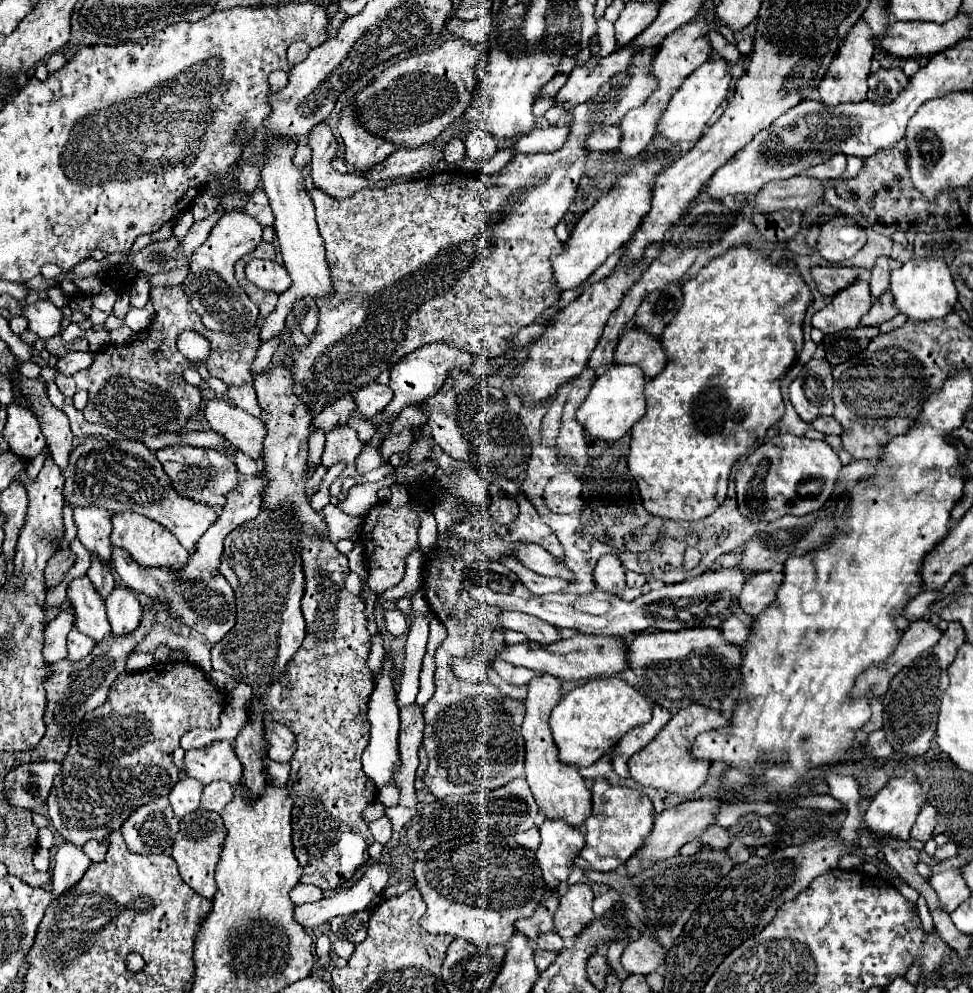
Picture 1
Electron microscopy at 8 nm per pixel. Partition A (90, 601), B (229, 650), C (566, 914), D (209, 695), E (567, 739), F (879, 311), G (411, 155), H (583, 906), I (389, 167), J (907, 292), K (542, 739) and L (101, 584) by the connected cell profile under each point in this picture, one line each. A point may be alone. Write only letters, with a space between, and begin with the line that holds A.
A
B
C H
D
E
F
G I
J
K
L

